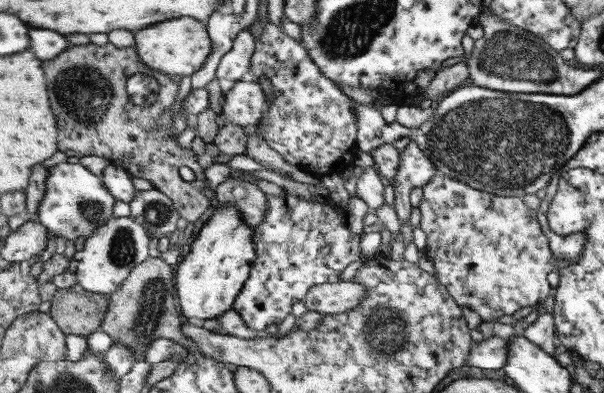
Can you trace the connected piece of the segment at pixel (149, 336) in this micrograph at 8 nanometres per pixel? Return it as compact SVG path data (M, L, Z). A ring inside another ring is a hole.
M149 256L123 281L123 285L109 298L106 319L102 331L109 335L112 343L123 343L131 349L135 362L147 362L147 349L159 338L172 339L177 345L191 350L195 345L181 333L185 322L179 307L175 266L165 263L160 256Z

